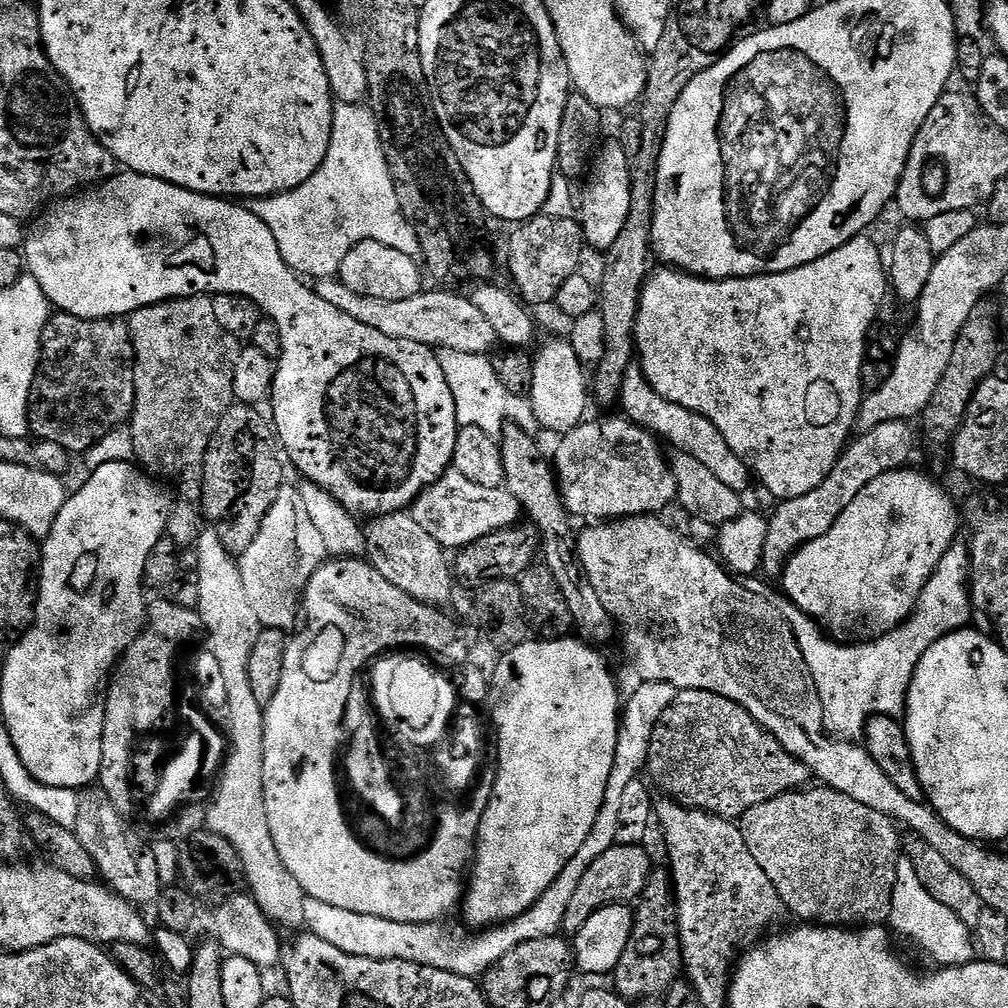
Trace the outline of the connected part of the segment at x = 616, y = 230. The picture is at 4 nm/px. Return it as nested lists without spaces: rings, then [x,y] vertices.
[[[614,136],[603,139],[589,161],[582,184],[583,204],[578,214],[585,243],[591,249],[594,247],[600,252],[606,252],[622,232],[627,211],[630,210],[631,176],[630,158],[625,154],[620,140]]]

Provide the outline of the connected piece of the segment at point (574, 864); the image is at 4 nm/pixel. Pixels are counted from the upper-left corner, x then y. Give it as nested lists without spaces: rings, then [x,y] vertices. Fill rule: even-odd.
[[[670,682],[637,683],[632,693],[627,693],[622,704],[620,733],[618,746],[614,754],[614,766],[610,770],[610,778],[606,782],[606,798],[602,798],[602,810],[598,810],[598,818],[594,822],[594,830],[582,848],[578,850],[570,862],[552,885],[528,910],[518,914],[512,920],[503,921],[487,930],[477,931],[469,940],[455,940],[443,927],[443,923],[435,924],[403,924],[390,922],[386,918],[374,918],[370,914],[354,914],[354,910],[341,910],[338,906],[330,906],[327,902],[305,899],[304,924],[307,931],[312,932],[322,942],[330,942],[330,946],[338,946],[338,950],[346,950],[346,954],[354,954],[362,958],[378,958],[379,960],[401,960],[402,962],[418,962],[422,966],[434,966],[438,970],[446,970],[459,976],[483,977],[484,973],[501,960],[514,946],[522,946],[522,942],[534,942],[534,938],[555,936],[564,925],[567,907],[582,874],[594,862],[594,858],[602,858],[606,850],[616,845],[618,813],[621,808],[622,794],[626,786],[634,782],[645,771],[648,762],[648,746],[650,734],[662,716],[662,710],[674,702],[677,689]]]

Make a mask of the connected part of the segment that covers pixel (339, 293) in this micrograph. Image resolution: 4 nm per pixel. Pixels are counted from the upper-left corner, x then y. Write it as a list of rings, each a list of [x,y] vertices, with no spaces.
[[[336,278],[317,279],[314,290],[322,302],[330,302],[330,306],[342,310],[342,314],[350,314],[354,322],[362,322],[362,326],[370,326],[370,330],[386,334],[386,338],[418,342],[433,350],[458,350],[468,356],[491,353],[498,344],[494,326],[490,326],[482,310],[478,310],[478,306],[474,306],[467,295],[455,296],[452,292],[421,290],[414,298],[383,300],[356,294],[350,290],[350,286],[340,283]]]

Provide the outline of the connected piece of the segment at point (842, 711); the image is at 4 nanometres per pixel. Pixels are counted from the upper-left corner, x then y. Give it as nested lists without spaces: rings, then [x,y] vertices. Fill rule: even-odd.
[[[967,543],[953,544],[942,556],[942,562],[938,562],[934,574],[930,574],[930,582],[926,582],[916,608],[907,620],[885,636],[867,642],[839,644],[836,641],[839,639],[822,634],[820,625],[797,604],[788,602],[786,606],[783,605],[784,621],[792,627],[792,633],[802,650],[802,658],[814,678],[824,711],[824,726],[833,737],[859,741],[864,735],[866,722],[872,716],[899,717],[905,711],[908,687],[918,662],[922,662],[922,654],[926,654],[926,650],[930,650],[930,646],[934,646],[934,642],[946,634],[959,632],[973,623],[971,571],[972,556]]]

